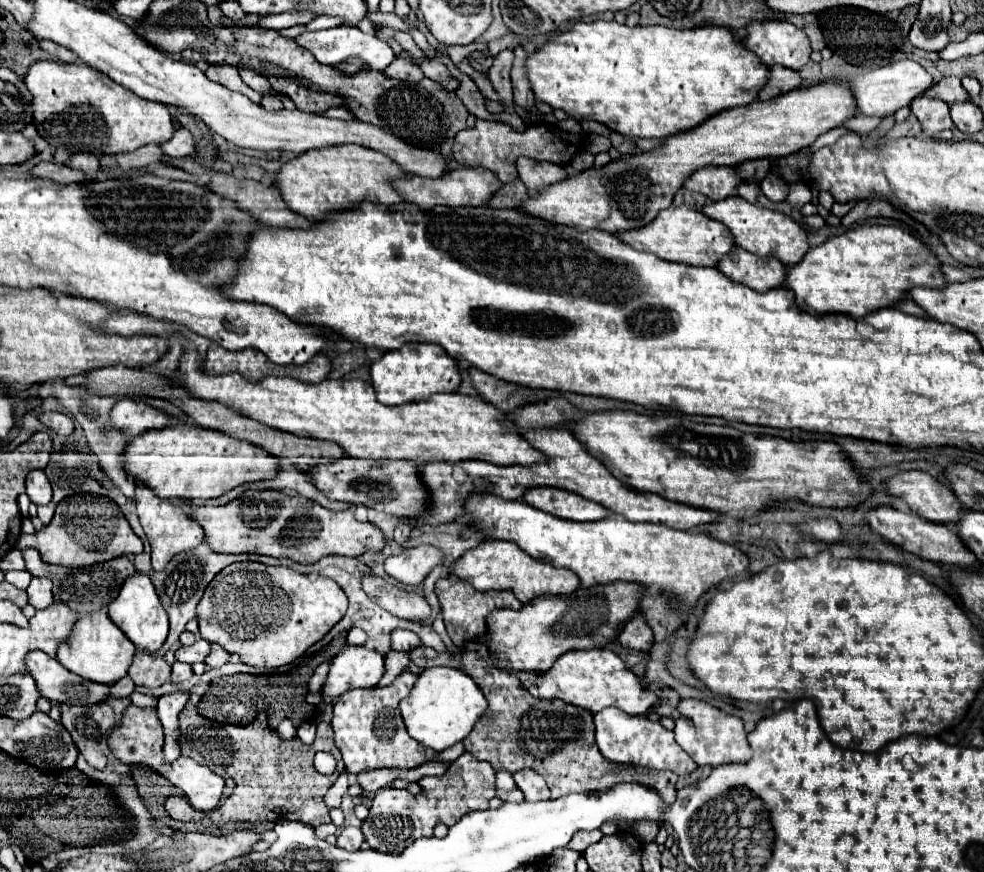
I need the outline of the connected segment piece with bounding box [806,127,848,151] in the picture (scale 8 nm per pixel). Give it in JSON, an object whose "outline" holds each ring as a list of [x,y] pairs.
{"outline":[[[838,127],[838,129],[830,129],[830,131],[826,131],[824,135],[820,135],[810,147],[806,147],[808,151],[818,151],[820,147],[826,147],[826,145],[832,145],[832,143],[836,143],[836,139],[842,135],[842,133],[846,133],[848,129],[844,129],[844,127]]]}

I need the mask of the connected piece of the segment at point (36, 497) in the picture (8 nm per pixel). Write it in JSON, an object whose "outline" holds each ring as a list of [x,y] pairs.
{"outline":[[[30,471],[26,477],[26,493],[34,505],[48,505],[52,501],[52,485],[44,471]]]}

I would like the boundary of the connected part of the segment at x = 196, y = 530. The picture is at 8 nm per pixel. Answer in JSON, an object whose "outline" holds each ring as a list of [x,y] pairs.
{"outline":[[[140,485],[136,487],[136,505],[138,505],[138,517],[140,523],[144,527],[144,533],[152,545],[152,567],[154,571],[162,571],[168,561],[186,551],[186,549],[194,549],[204,541],[204,531],[202,527],[190,519],[190,515],[186,515],[186,511],[182,509],[180,499],[160,499],[156,497],[148,487]]]}

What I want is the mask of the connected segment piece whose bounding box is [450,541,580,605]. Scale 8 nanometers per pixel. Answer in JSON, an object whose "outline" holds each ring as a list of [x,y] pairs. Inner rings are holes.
{"outline":[[[484,541],[478,547],[468,549],[460,559],[456,559],[450,565],[450,571],[458,579],[470,581],[470,585],[480,591],[510,589],[522,605],[542,595],[570,595],[580,585],[578,577],[572,571],[556,569],[550,563],[536,561],[512,541]]]}

